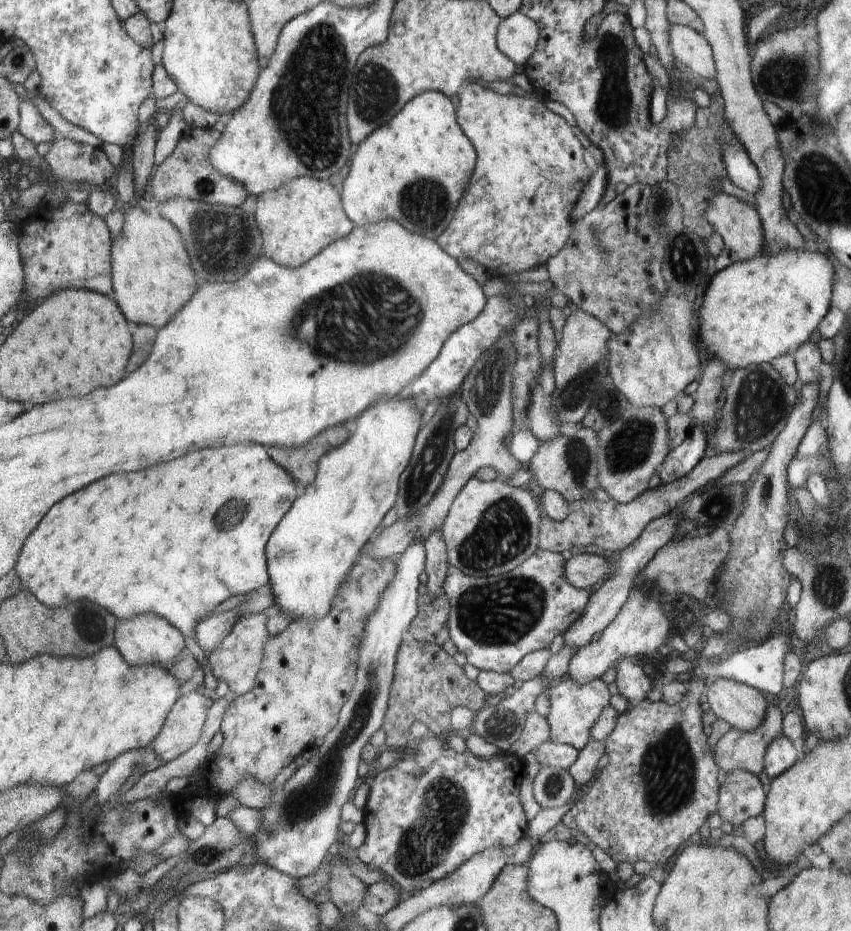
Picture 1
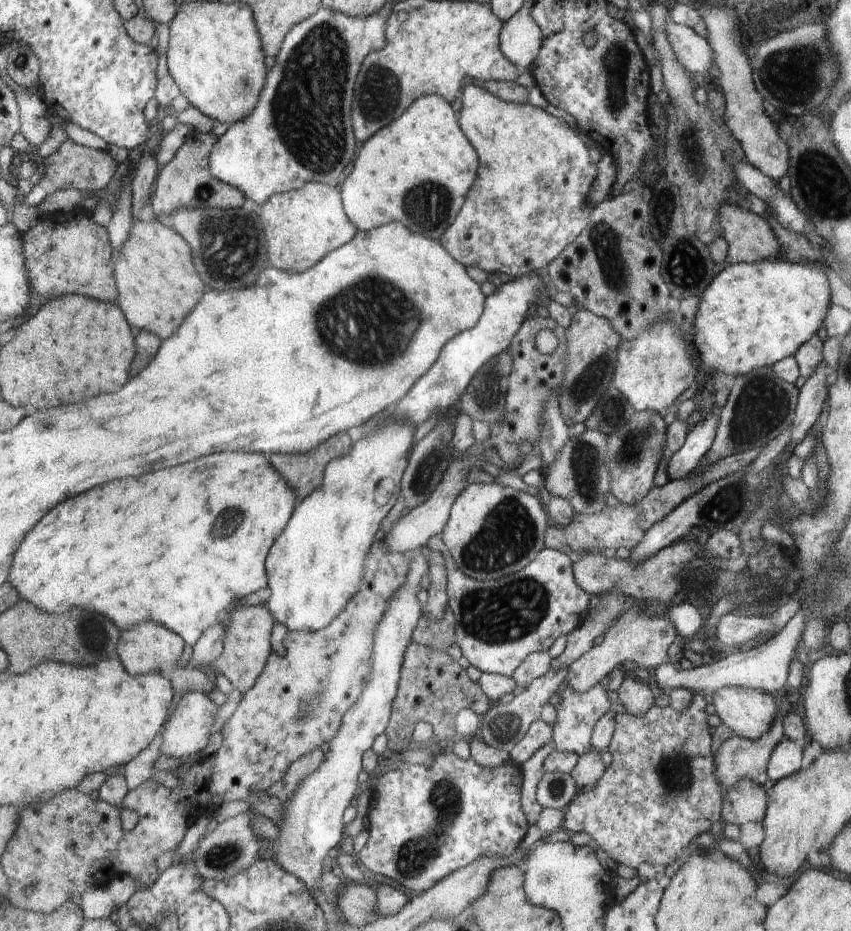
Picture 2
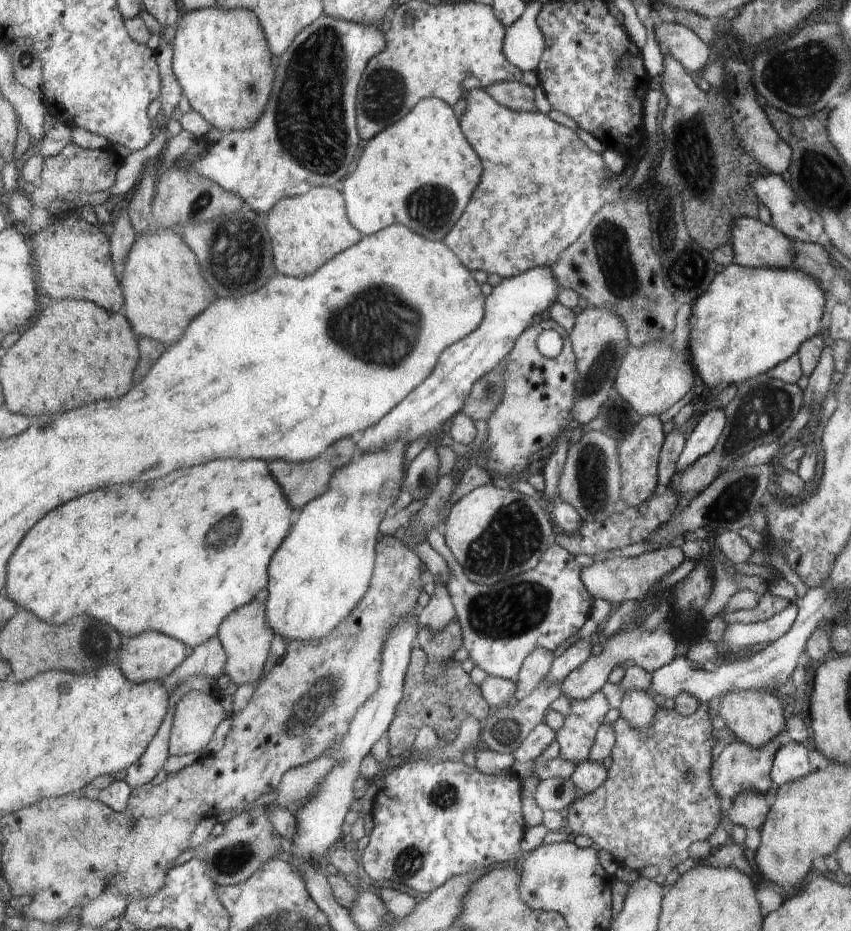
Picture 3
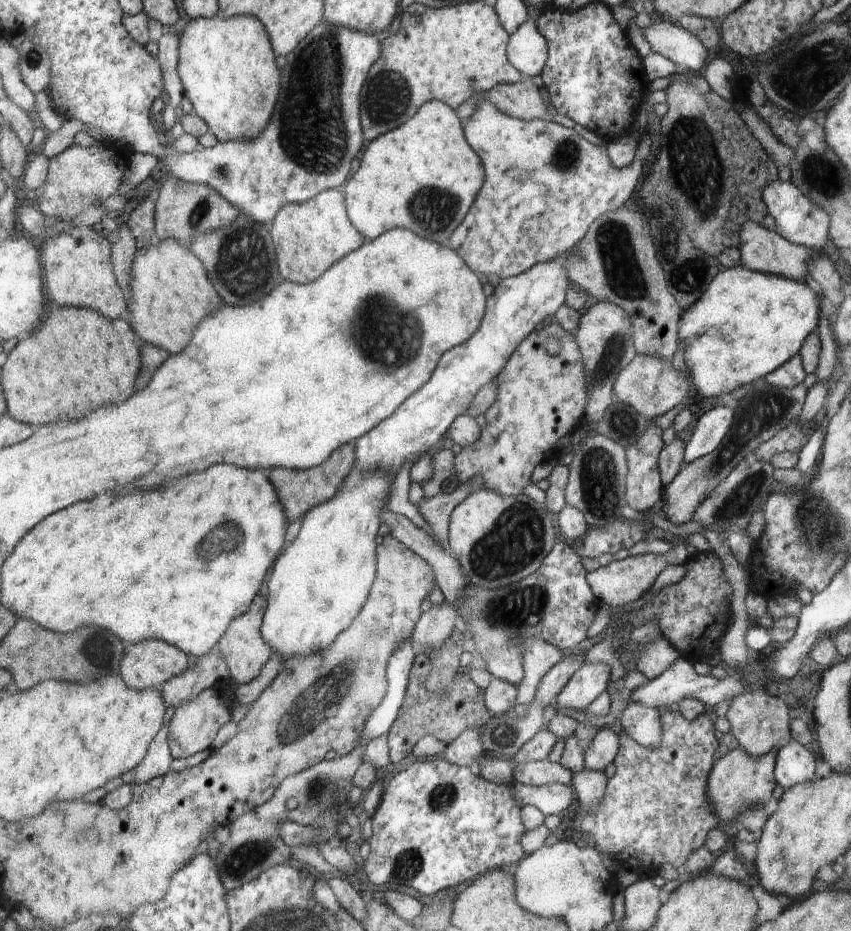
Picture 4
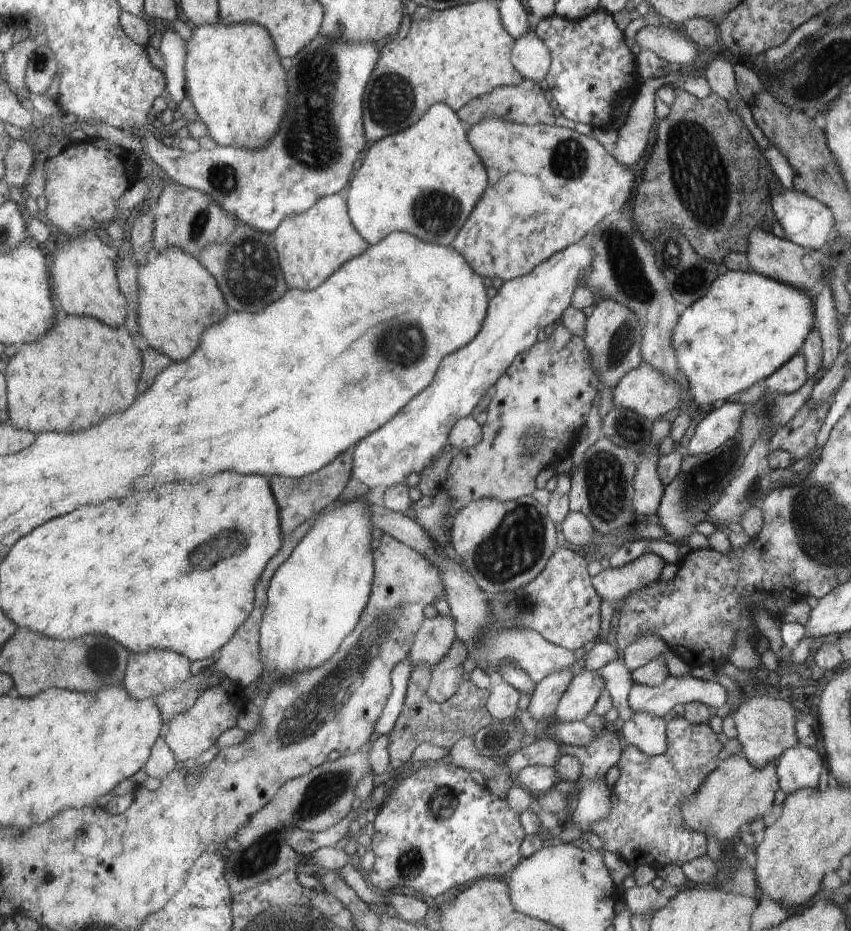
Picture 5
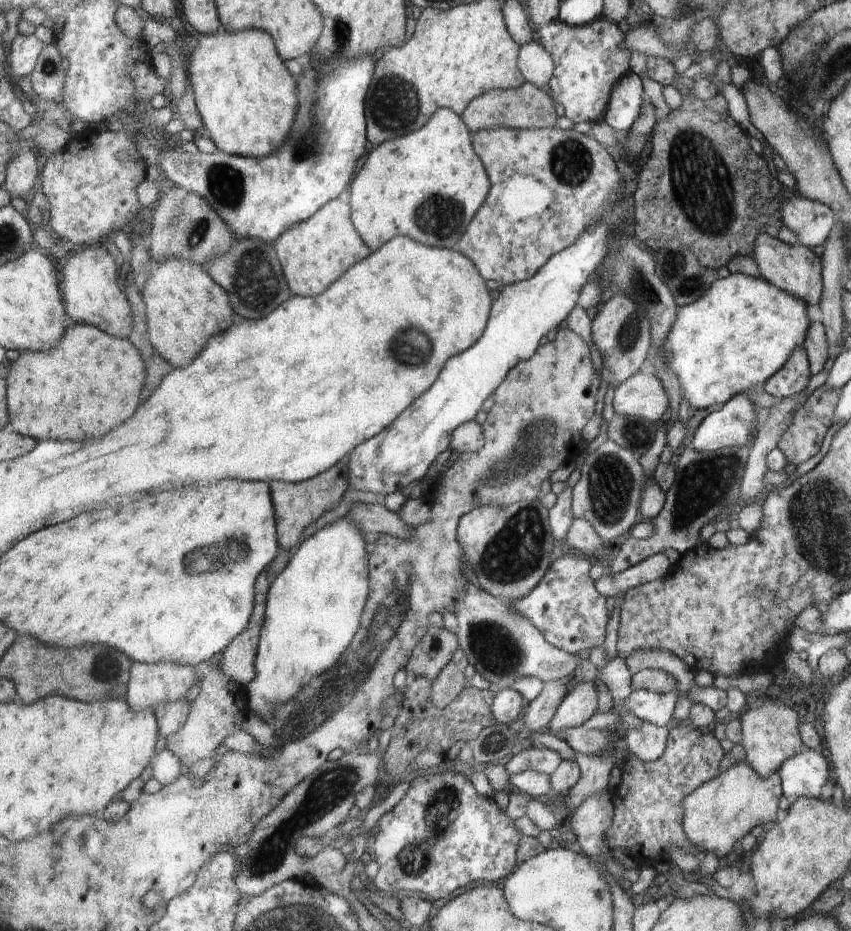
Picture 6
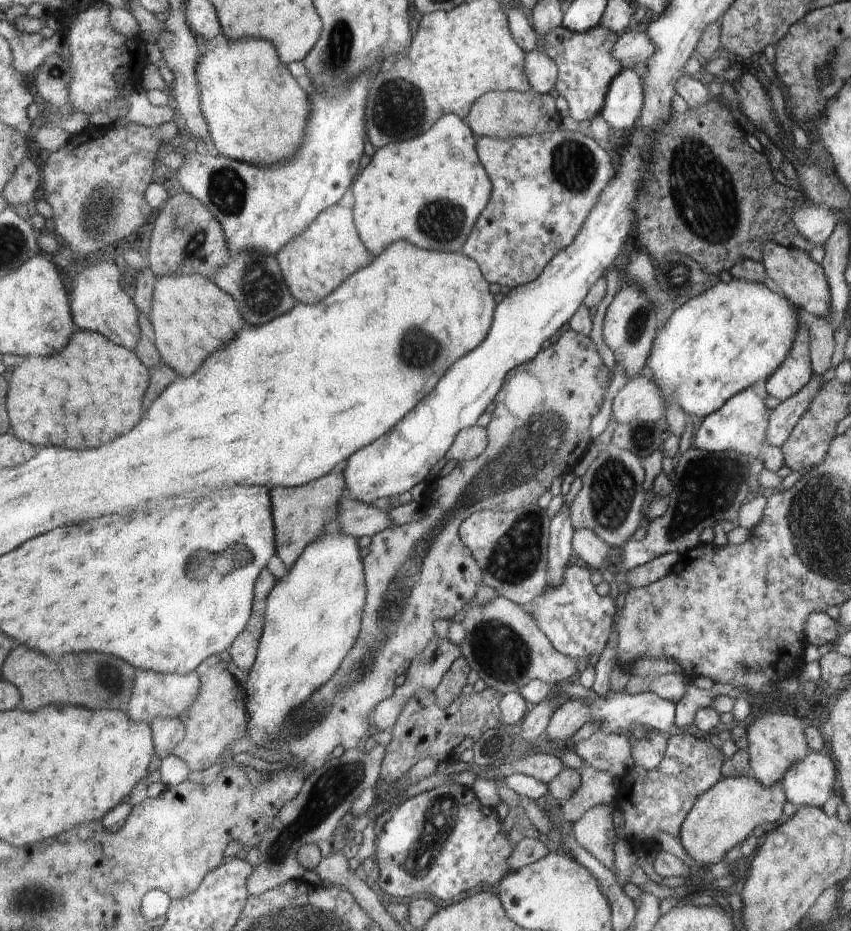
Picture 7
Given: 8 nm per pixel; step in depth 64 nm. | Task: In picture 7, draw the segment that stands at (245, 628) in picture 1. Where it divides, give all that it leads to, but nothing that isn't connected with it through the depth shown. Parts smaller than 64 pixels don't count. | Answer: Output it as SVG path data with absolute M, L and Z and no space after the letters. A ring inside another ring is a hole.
M262 570L262 578L258 578L258 602L254 602L254 622L250 622L250 630L234 642L229 650L233 659L233 667L244 678L253 669L257 657L257 650L260 648L261 635L265 627L265 611L268 607L269 594L277 585L276 578L270 570Z

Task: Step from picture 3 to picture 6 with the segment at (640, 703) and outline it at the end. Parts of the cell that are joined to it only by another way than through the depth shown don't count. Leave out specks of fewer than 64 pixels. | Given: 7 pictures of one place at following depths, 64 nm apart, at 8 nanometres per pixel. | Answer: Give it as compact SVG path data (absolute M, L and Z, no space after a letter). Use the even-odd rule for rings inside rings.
M643 722L640 728L627 728L622 743L629 754L642 762L656 762L665 751L669 728Z

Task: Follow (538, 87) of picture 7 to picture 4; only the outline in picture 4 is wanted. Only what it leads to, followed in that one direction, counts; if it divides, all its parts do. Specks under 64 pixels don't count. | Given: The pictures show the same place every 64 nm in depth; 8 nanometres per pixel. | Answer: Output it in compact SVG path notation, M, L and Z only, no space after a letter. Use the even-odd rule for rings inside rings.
M528 6L527 20L512 33L506 44L507 60L526 77L540 75L547 60L547 43L537 30L535 21L542 12Z

